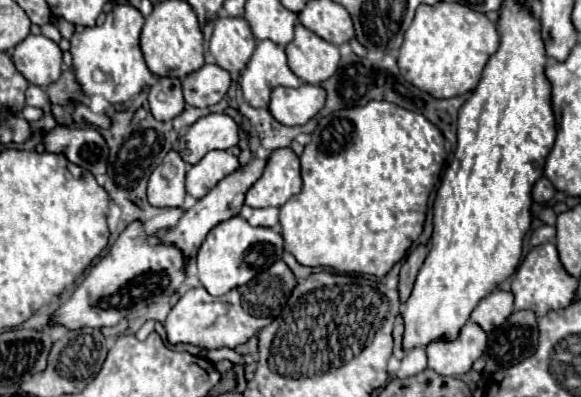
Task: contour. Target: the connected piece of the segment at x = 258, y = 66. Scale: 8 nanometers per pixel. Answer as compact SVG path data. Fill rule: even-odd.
M261 40L257 44L241 76L243 98L253 108L267 108L271 90L275 86L297 88L299 84L299 78L287 66L285 50L271 40Z

